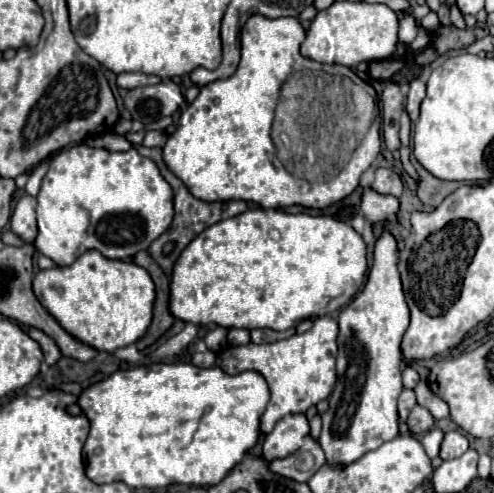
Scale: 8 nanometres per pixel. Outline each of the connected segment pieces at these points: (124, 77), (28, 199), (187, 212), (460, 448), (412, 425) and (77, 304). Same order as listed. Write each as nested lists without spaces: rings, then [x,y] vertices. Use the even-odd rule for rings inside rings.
[[[119,73],[117,75],[117,85],[123,87],[123,89],[135,89],[135,87],[141,87],[141,85],[153,85],[161,81],[159,77],[155,75],[145,75],[145,73]]]
[[[21,195],[15,203],[13,215],[11,215],[11,229],[23,237],[27,243],[33,243],[35,235],[37,235],[37,221],[35,221],[35,205],[37,199],[31,195]]]
[[[139,145],[139,147],[137,147],[137,151],[139,151],[143,157],[149,157],[149,159],[153,159],[153,161],[157,163],[157,167],[159,167],[161,175],[163,175],[163,177],[165,177],[165,181],[173,187],[173,193],[175,193],[175,219],[173,219],[173,225],[169,227],[169,231],[167,231],[167,233],[163,233],[163,235],[161,235],[157,241],[153,241],[153,245],[149,247],[149,253],[153,255],[153,259],[155,259],[155,261],[163,267],[163,271],[171,277],[171,267],[173,267],[173,263],[177,261],[179,253],[187,247],[187,243],[189,243],[193,237],[197,237],[203,229],[207,229],[207,227],[215,225],[215,223],[217,223],[217,221],[221,221],[221,219],[229,219],[229,217],[235,217],[235,215],[243,213],[243,211],[247,209],[247,205],[245,205],[245,201],[207,203],[207,201],[195,199],[195,197],[189,193],[189,189],[183,185],[183,181],[181,181],[181,179],[177,179],[177,177],[167,169],[167,165],[165,165],[165,161],[163,161],[163,155],[161,155],[161,149],[159,149],[159,147],[149,149],[149,147]],[[165,243],[175,243],[175,247],[173,247],[173,251],[171,251],[169,255],[165,255],[165,253],[163,253]]]
[[[449,431],[443,437],[439,455],[441,455],[441,459],[455,459],[455,457],[461,457],[467,449],[469,449],[467,437],[461,431]]]
[[[415,405],[415,407],[411,409],[411,413],[409,413],[409,419],[407,419],[409,431],[411,431],[413,435],[421,435],[421,433],[429,431],[429,429],[433,427],[433,423],[435,423],[433,415],[431,415],[425,407],[421,407],[421,405]]]
[[[91,249],[83,253],[73,265],[51,267],[51,269],[39,271],[33,279],[33,293],[41,301],[41,305],[45,305],[45,309],[49,309],[53,317],[57,317],[57,321],[67,333],[73,333],[73,337],[77,337],[79,341],[85,341],[97,351],[113,353],[119,347],[135,343],[147,331],[151,323],[151,315],[153,315],[151,309],[153,309],[153,299],[155,299],[155,285],[143,267],[131,261],[107,259],[99,251]]]

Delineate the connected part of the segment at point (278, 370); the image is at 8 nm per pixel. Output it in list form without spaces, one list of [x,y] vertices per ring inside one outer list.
[[[319,317],[311,331],[297,333],[289,339],[275,343],[247,343],[239,347],[227,347],[217,355],[217,367],[229,375],[243,371],[257,371],[265,377],[271,389],[271,401],[261,415],[261,433],[267,435],[279,419],[285,415],[305,413],[309,407],[327,399],[335,385],[335,357],[337,357],[337,321],[331,317]]]

